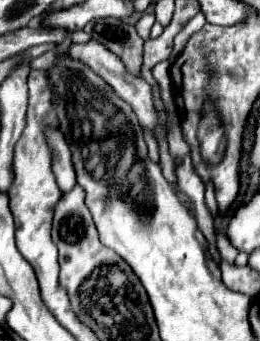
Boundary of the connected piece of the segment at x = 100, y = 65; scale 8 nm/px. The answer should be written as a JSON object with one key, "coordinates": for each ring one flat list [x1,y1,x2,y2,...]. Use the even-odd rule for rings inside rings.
{"coordinates":[[89,40,85,44,71,44,67,54,69,54,69,58,87,64,99,78,103,78,115,90,115,94,133,108,133,112,139,118,139,124,143,128,151,128,151,130,157,128,157,114,155,114,153,100,151,100,151,86,143,78,131,78,131,74,127,74,127,70,123,70,123,62,119,62,119,58,115,58,115,54,111,54,101,42]]}

